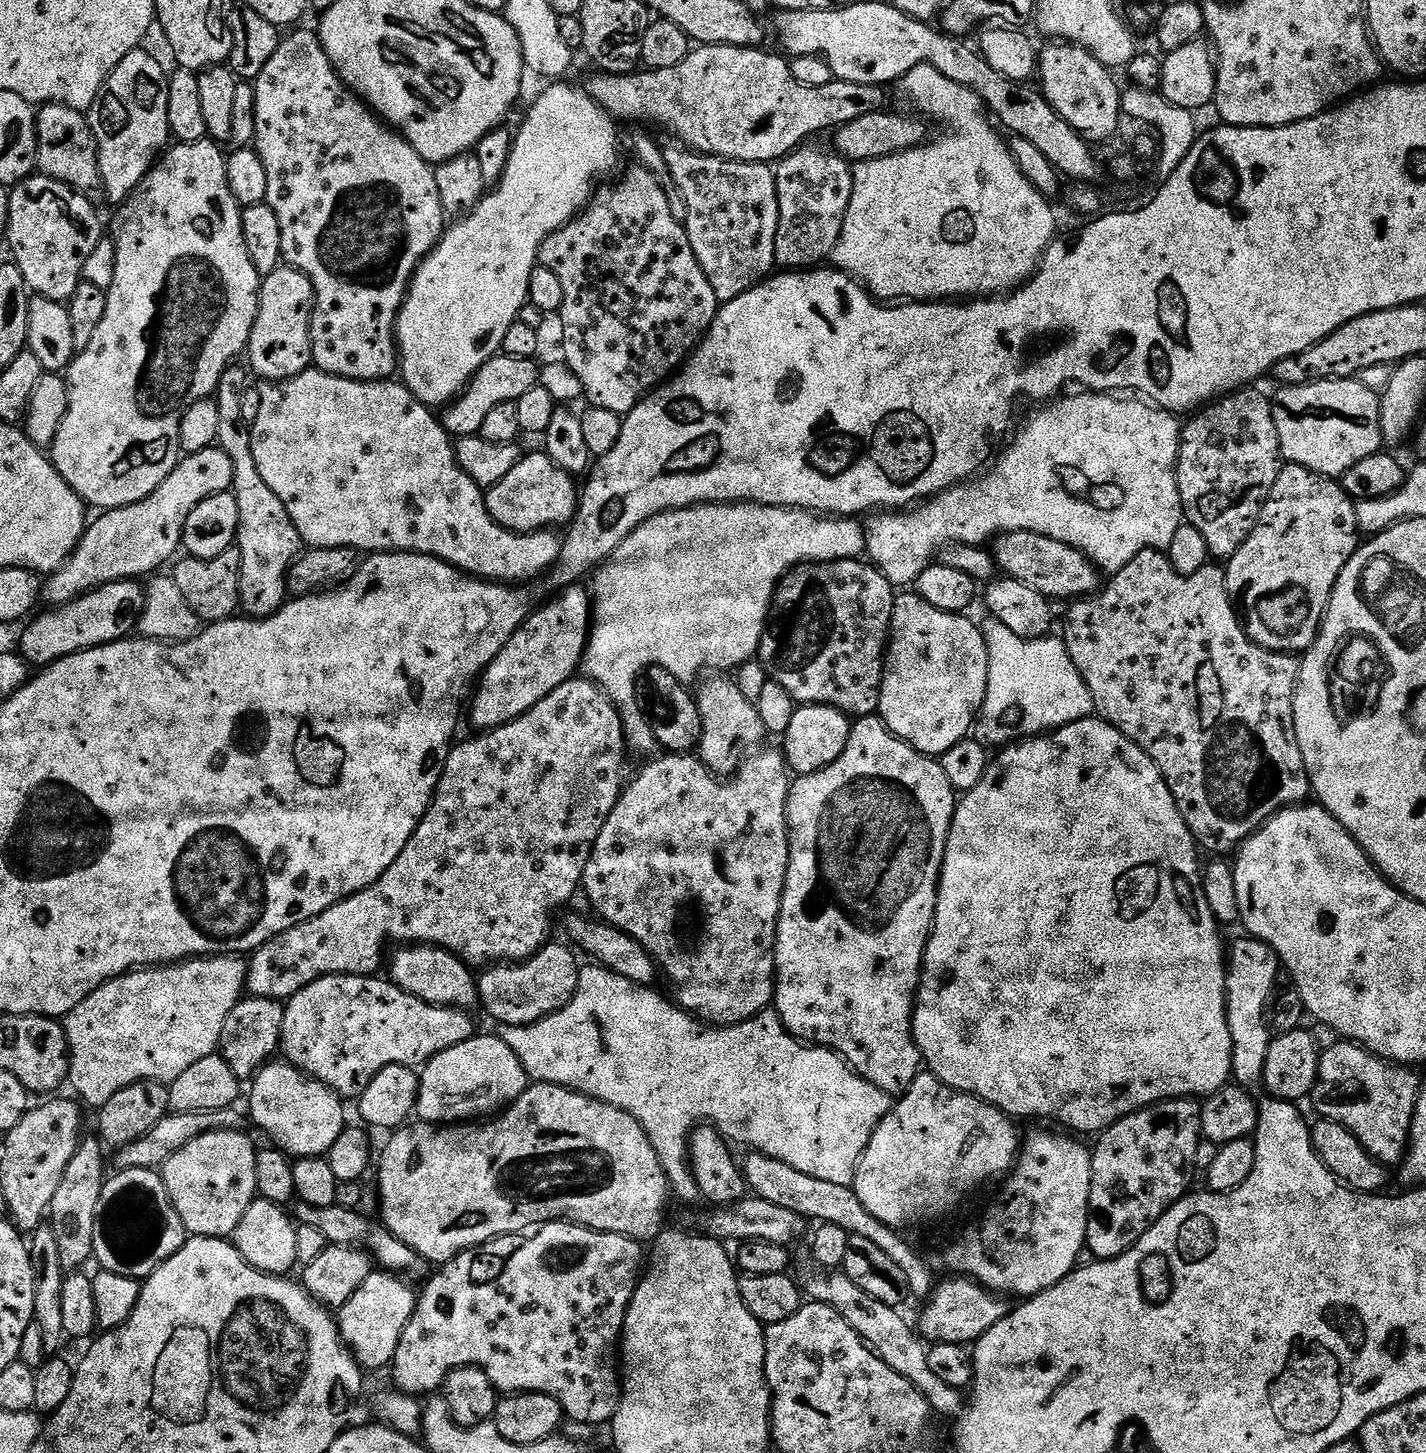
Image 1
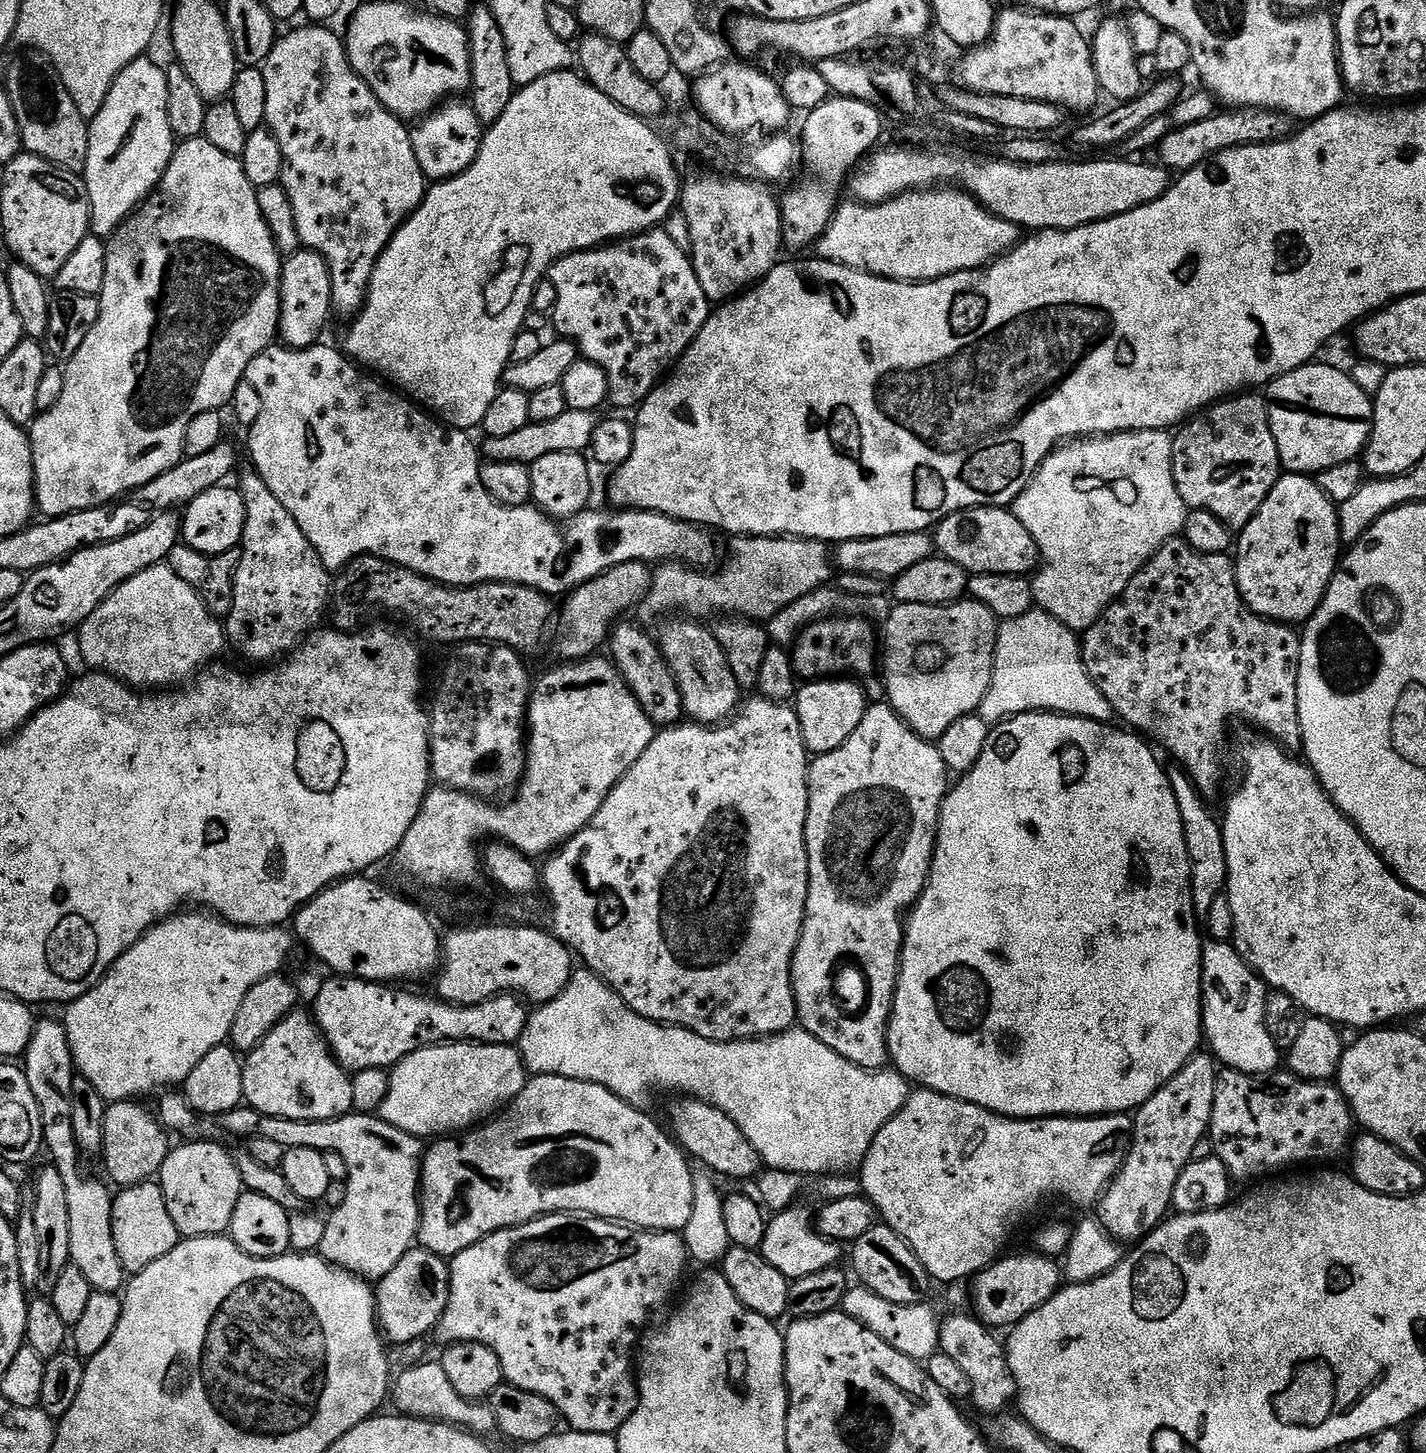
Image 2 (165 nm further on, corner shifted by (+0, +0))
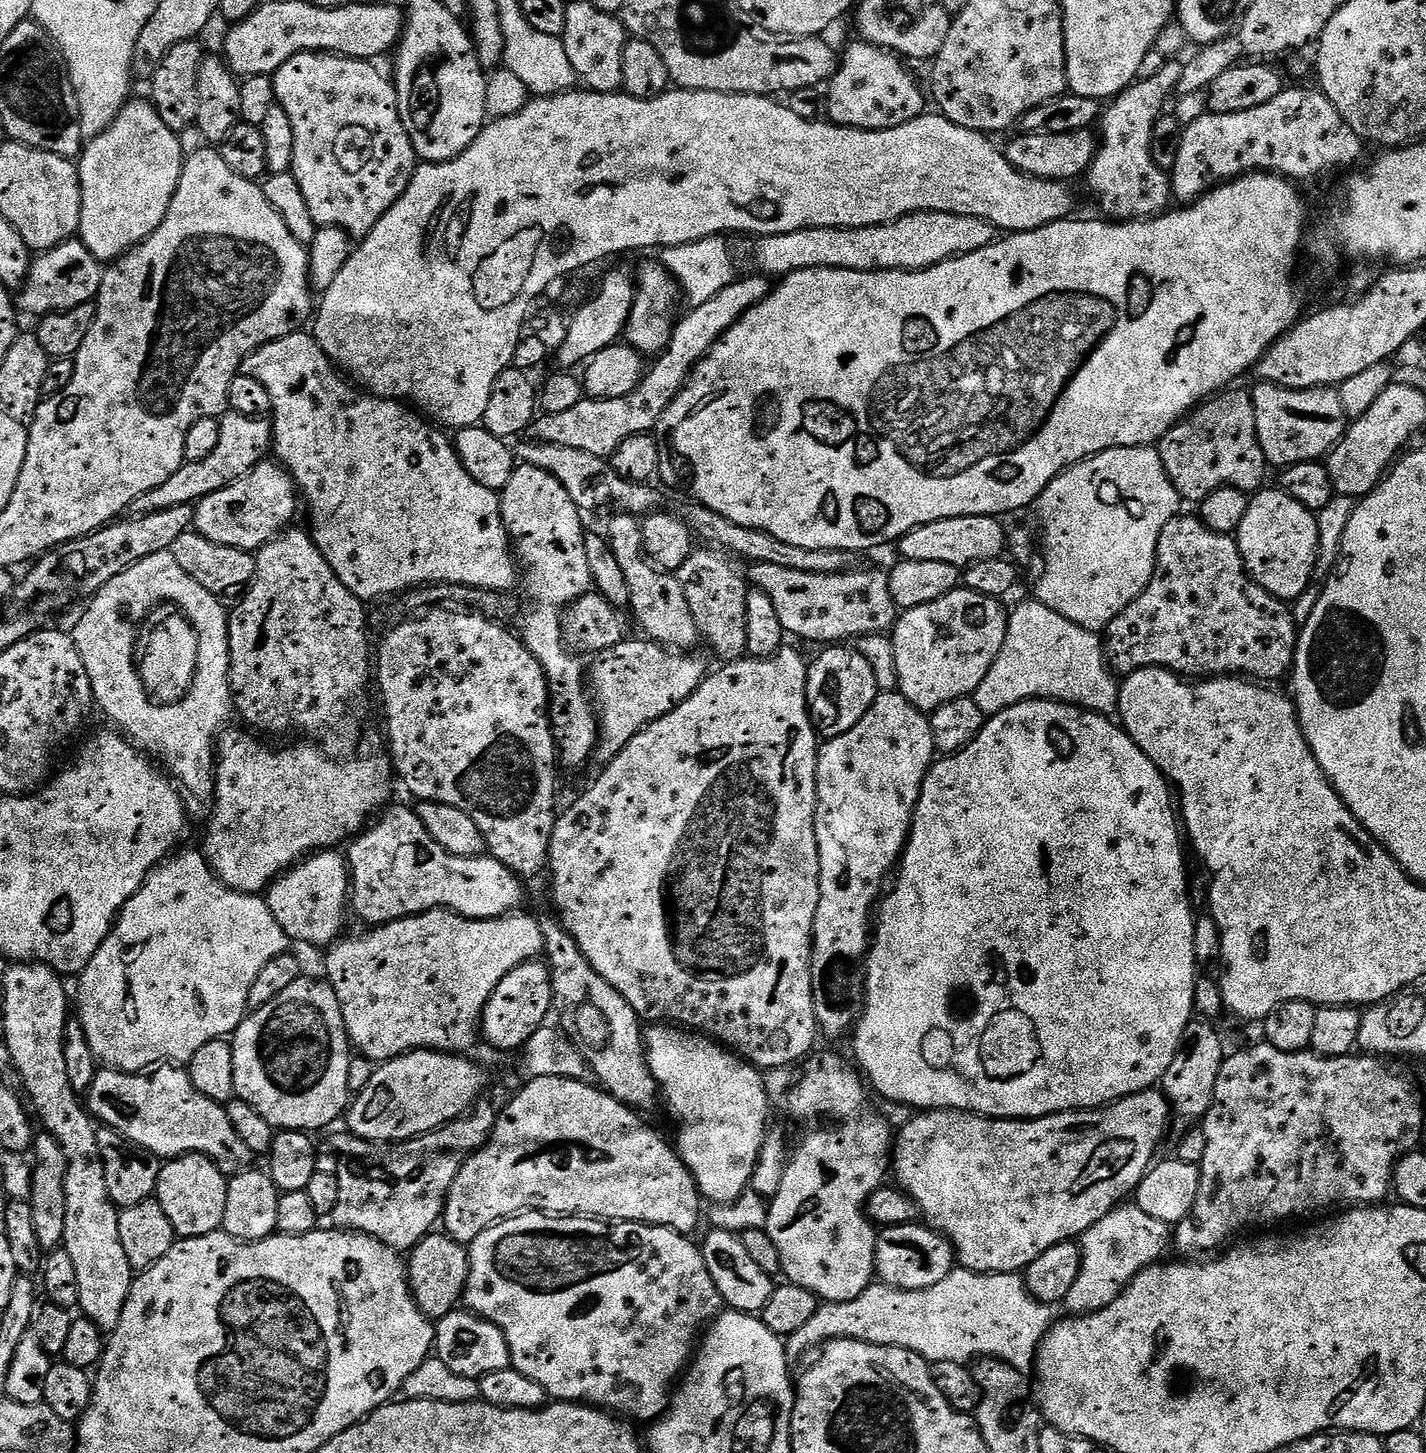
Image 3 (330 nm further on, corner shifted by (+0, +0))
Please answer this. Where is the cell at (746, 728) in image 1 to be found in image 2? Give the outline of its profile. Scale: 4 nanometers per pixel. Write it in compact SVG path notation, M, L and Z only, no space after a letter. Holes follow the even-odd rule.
M683 619L670 621L661 632L658 632L660 653L664 655L665 662L670 666L678 682L684 716L697 724L719 726L737 711L741 703L742 689L735 681L726 654L718 644L713 629L703 628L700 625L703 623L695 619Z

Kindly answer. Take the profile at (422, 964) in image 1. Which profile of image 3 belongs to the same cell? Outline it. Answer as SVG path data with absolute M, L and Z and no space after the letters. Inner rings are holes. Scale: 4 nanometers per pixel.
M336 850L314 852L305 856L303 860L293 864L283 876L272 881L267 889L266 899L270 906L270 914L274 914L274 919L278 921L278 926L282 926L289 941L301 940L302 943L313 944L321 950L327 949L341 939L344 911L347 913L350 908L350 873L347 859Z

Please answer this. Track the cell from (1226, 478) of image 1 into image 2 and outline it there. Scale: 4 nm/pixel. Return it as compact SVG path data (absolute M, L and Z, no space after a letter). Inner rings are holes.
M1237 394L1191 417L1175 433L1172 442L1172 473L1178 494L1182 494L1189 509L1206 510L1230 529L1245 528L1250 518L1258 514L1262 502L1266 502L1266 494L1270 494L1282 475L1278 442L1274 442L1274 434L1270 430L1267 399L1260 394Z

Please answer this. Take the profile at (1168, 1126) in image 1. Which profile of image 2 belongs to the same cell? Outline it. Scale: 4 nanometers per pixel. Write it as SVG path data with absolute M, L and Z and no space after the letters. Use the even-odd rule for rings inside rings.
M1201 1050L1190 1057L1186 1066L1162 1086L1151 1098L1135 1109L1132 1125L1132 1145L1124 1158L1119 1174L1108 1183L1104 1195L1098 1201L1100 1225L1121 1242L1139 1242L1153 1232L1169 1215L1172 1208L1172 1191L1182 1170L1192 1160L1194 1145L1209 1135L1214 1110L1214 1090L1218 1086L1218 1064L1207 1051Z

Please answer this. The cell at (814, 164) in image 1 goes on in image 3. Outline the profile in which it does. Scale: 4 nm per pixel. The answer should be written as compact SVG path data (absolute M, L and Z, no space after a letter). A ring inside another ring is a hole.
M856 38L856 41L842 52L836 73L827 81L827 119L843 128L861 128L877 132L902 126L925 115L925 89L923 92L916 85L916 80L907 66L909 67L897 53L887 48L879 48L877 44L869 44L863 38Z

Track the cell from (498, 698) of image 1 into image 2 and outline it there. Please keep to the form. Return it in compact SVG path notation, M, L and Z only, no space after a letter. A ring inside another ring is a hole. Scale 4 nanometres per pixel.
M631 560L614 566L598 578L578 586L569 592L563 601L564 609L558 612L560 637L556 640L556 652L564 662L586 660L597 655L600 647L605 647L614 625L627 608L640 605L647 599L652 589L653 569L643 560ZM649 568L649 569L648 569ZM620 616L620 617L619 617Z

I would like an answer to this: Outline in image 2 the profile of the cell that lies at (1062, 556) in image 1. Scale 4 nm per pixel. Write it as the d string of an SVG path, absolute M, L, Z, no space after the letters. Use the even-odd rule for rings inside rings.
M966 508L950 514L934 529L934 548L943 559L962 566L972 576L1028 576L1041 563L1040 551L1034 538L1030 538L1030 530L1008 508Z

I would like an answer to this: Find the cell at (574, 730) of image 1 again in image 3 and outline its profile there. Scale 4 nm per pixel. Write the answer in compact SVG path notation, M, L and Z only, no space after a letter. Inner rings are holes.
M639 639L610 646L590 664L590 692L598 709L598 756L604 762L613 760L643 728L686 702L710 672L702 657L692 656L696 654L680 655L654 640Z

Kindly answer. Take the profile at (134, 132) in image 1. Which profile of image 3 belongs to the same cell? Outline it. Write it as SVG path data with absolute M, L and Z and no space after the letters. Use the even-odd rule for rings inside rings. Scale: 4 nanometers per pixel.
M129 99L106 131L85 143L78 157L82 190L78 238L96 260L119 260L162 226L185 159L179 135L158 118L158 110L147 99Z

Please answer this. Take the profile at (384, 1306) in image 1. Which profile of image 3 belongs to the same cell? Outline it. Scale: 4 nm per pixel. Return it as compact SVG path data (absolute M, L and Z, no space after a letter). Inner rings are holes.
M433 1231L411 1249L406 1267L412 1297L416 1299L416 1304L424 1311L425 1316L429 1318L445 1316L461 1303L470 1270L468 1248L465 1245L459 1244L443 1231Z

